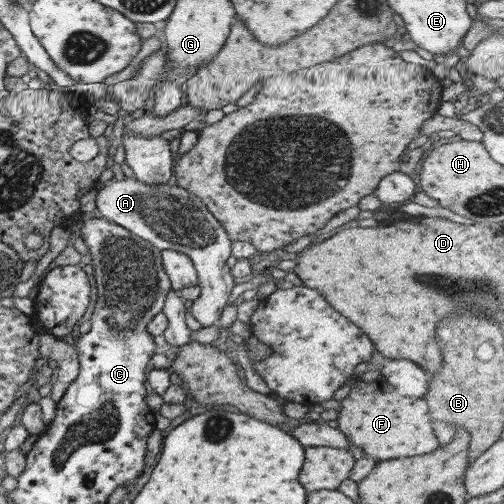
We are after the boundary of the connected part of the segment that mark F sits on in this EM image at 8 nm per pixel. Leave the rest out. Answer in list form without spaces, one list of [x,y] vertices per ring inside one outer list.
[[[360,384],[338,401],[337,430],[376,461],[429,454],[439,447],[431,428],[427,404],[417,398],[405,398],[397,392],[375,390],[376,384]]]

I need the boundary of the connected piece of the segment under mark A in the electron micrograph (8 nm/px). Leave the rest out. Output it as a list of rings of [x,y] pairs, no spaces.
[[[126,176],[112,178],[104,184],[95,196],[96,214],[149,241],[159,250],[175,250],[188,256],[197,271],[200,286],[200,294],[188,311],[201,327],[214,326],[234,285],[230,269],[225,265],[231,256],[231,240],[224,228],[199,198],[177,184],[147,186]]]

